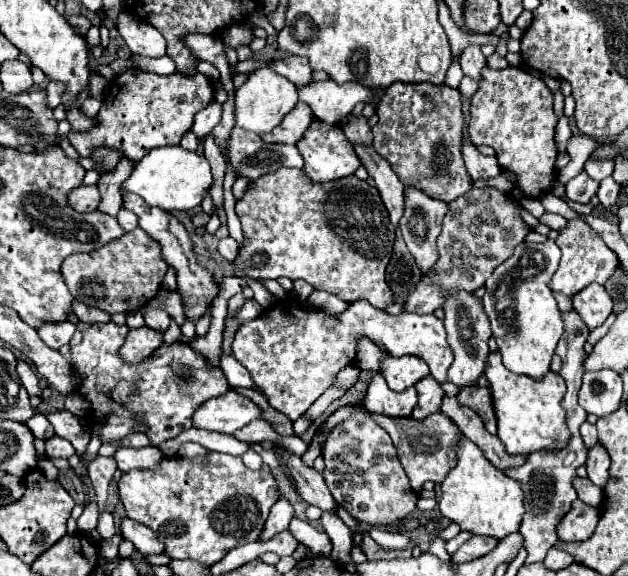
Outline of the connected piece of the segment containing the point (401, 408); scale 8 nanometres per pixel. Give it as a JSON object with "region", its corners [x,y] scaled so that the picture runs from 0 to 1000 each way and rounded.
{"region":[[[597,648],[578,700],[594,717],[610,717],[623,724],[648,724],[654,720],[664,700],[664,679],[661,672],[651,672],[645,679],[626,679],[616,668],[613,655],[607,648]]]}

